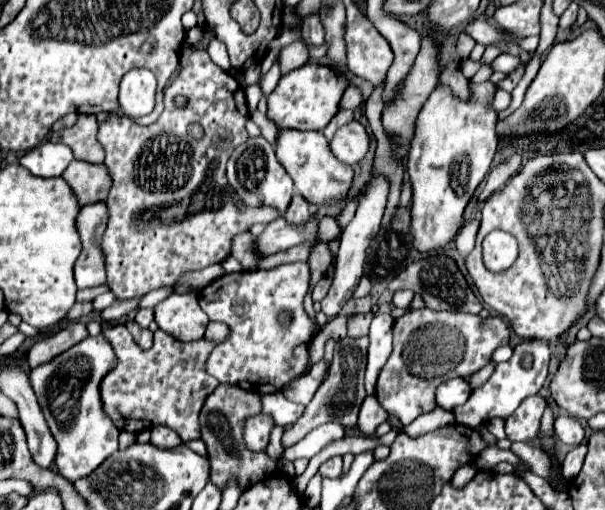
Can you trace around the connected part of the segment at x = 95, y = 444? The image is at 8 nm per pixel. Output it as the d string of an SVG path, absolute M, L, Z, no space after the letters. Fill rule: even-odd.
M103 335L87 337L53 361L31 369L31 387L39 399L45 421L59 445L55 465L59 473L77 481L91 475L109 455L117 451L119 431L103 413L99 399L99 383L115 365L115 353Z

